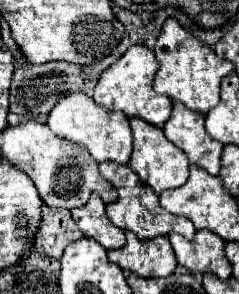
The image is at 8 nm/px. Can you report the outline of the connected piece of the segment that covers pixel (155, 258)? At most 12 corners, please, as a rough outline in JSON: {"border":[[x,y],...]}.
{"border":[[126,233],[108,259],[142,277],[168,277],[176,257],[168,237]]}

